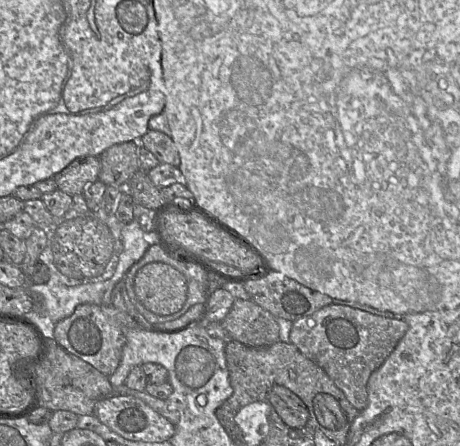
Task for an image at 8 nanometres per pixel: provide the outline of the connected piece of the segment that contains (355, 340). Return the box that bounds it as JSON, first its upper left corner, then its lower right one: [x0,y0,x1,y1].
[290,304,408,411]

